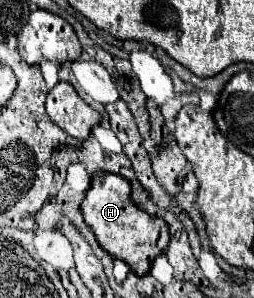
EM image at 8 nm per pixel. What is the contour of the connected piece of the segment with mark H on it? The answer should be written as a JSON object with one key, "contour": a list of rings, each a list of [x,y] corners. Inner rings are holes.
{"contour":[[[117,174],[93,176],[91,188],[85,194],[81,212],[85,224],[93,230],[99,246],[113,258],[123,260],[137,276],[145,276],[151,268],[155,256],[163,252],[169,244],[169,228],[161,218],[151,218],[147,212],[141,212],[129,198],[129,182]]]}

